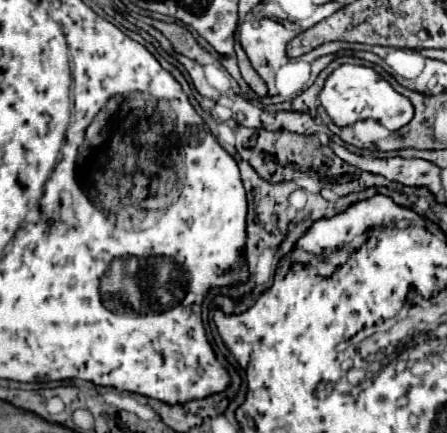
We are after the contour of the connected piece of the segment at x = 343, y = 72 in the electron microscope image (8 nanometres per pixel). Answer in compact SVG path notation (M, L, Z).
M343 64L337 70L333 70L319 94L319 100L337 126L351 126L359 120L371 118L371 120L381 122L387 130L395 132L403 128L405 124L409 124L415 114L415 108L409 98L399 94L373 68L359 66L359 64Z

